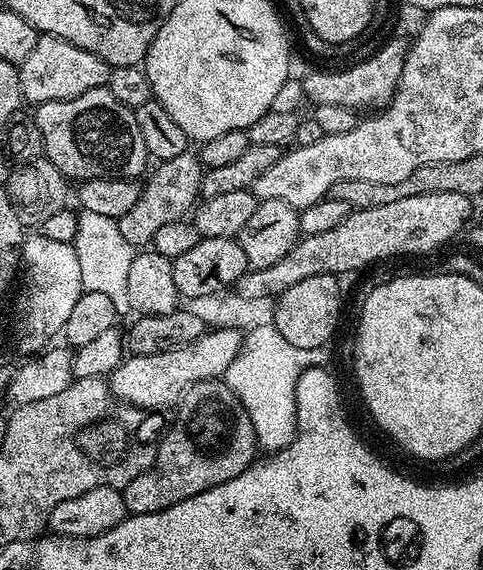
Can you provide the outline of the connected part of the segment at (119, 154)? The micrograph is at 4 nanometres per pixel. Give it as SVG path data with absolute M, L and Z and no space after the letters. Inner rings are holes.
M108 86L96 87L74 99L38 103L32 116L43 137L44 158L51 160L66 180L136 180L146 174L147 156L135 110L115 101Z

